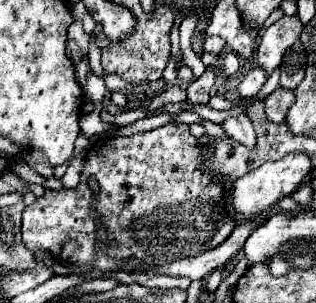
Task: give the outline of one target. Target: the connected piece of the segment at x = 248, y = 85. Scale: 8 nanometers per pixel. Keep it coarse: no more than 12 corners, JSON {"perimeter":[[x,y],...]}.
{"perimeter":[[251,68],[237,90],[251,98],[265,84],[267,76],[261,68]]}

